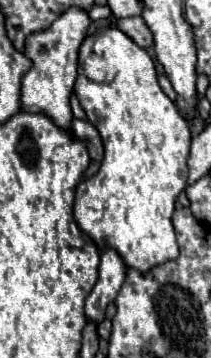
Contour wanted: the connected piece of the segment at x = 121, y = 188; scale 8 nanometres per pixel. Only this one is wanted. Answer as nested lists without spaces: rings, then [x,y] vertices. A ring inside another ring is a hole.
[[[102,28],[98,30],[96,34],[88,36],[82,46],[80,46],[80,66],[78,66],[78,78],[76,78],[76,84],[74,84],[74,92],[80,100],[80,106],[84,108],[86,112],[86,118],[90,124],[96,126],[96,130],[100,132],[102,136],[102,142],[104,142],[104,160],[102,160],[102,166],[100,170],[96,172],[96,176],[88,178],[86,182],[82,182],[76,190],[76,204],[74,204],[74,218],[78,222],[78,228],[82,228],[82,232],[86,232],[98,250],[116,250],[120,254],[120,258],[124,260],[124,264],[128,268],[136,268],[140,272],[150,272],[150,268],[158,266],[158,264],[164,264],[166,260],[174,260],[178,258],[178,242],[176,242],[176,236],[174,236],[174,226],[172,226],[172,214],[174,214],[174,204],[180,196],[180,192],[186,188],[186,180],[188,180],[188,166],[186,166],[186,160],[188,160],[188,154],[190,154],[190,124],[182,118],[182,114],[178,112],[176,104],[162,92],[162,88],[158,86],[158,80],[156,80],[156,68],[154,68],[154,60],[148,56],[148,52],[144,48],[140,48],[138,44],[134,44],[124,32],[120,32],[118,28]]]

